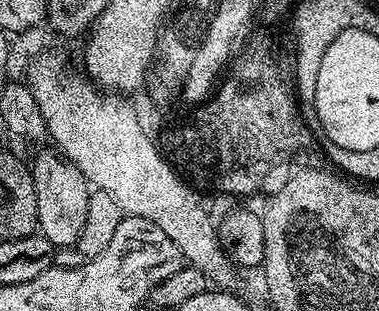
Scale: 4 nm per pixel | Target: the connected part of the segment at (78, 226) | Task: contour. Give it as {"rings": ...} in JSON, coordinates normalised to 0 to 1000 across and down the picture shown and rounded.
{"rings":[[[135,486],[111,492],[79,527],[90,624],[100,650],[95,714],[103,756],[119,759],[140,801],[185,797],[206,778],[206,752],[216,752],[216,727],[227,717],[237,595],[206,534],[187,527],[156,486]]]}

